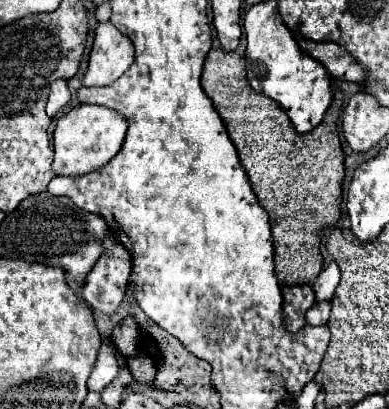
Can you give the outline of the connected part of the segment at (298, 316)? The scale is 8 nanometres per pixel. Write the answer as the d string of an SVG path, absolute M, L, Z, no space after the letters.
M310 284L284 286L284 320L290 332L300 330L306 324L306 312L316 302L314 290Z

